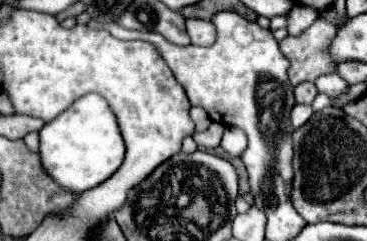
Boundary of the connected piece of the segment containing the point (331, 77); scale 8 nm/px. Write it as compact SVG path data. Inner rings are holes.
M339 73L321 75L313 83L315 83L315 87L317 87L319 93L325 93L331 99L331 103L337 103L339 97L349 91L349 83L345 79L341 79Z

